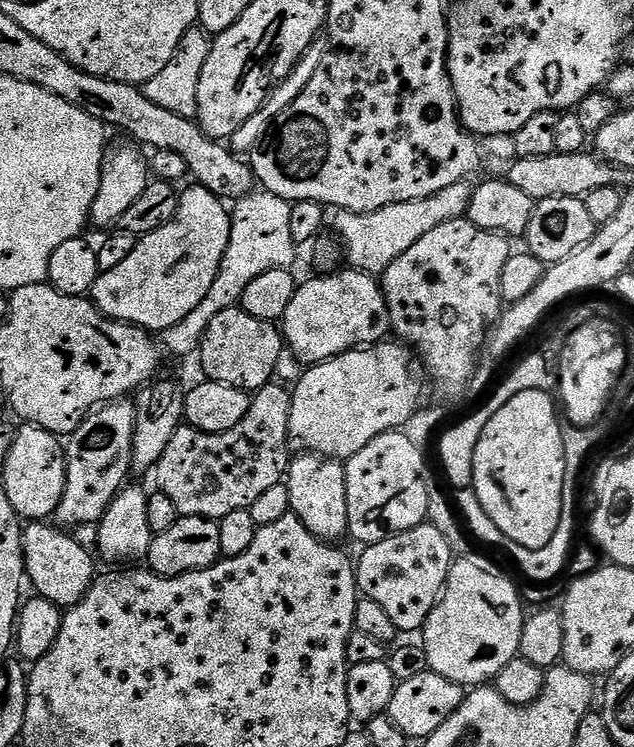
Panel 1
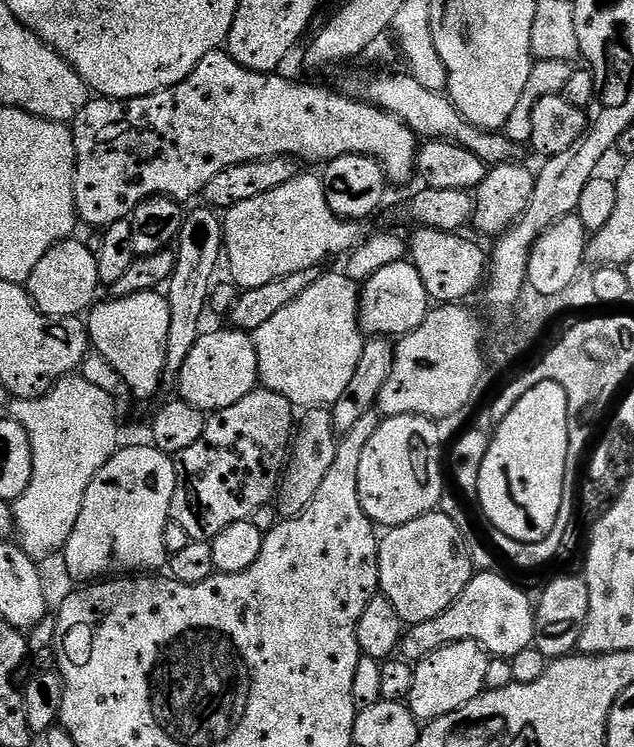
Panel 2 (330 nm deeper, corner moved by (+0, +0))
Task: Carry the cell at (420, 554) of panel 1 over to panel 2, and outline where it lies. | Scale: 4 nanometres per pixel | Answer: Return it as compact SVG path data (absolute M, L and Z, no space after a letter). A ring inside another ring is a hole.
M439 510L387 529L379 546L380 592L398 610L398 618L406 626L438 618L466 590L474 575L472 557L458 526Z

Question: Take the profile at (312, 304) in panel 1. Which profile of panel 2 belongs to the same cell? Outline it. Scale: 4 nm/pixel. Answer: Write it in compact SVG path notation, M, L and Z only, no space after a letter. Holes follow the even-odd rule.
M407 259L390 262L390 266L382 266L369 278L363 281L360 291L360 331L372 338L399 338L408 336L428 317L430 301L426 294L426 286L422 283L422 274Z

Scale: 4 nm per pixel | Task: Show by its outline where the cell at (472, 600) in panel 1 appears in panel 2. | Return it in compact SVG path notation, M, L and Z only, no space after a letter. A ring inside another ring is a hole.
M472 640L454 642L434 650L434 654L415 665L414 687L410 689L406 701L408 709L417 720L431 722L466 706L485 691L488 660L490 661L489 653L485 652L481 644L475 644Z

